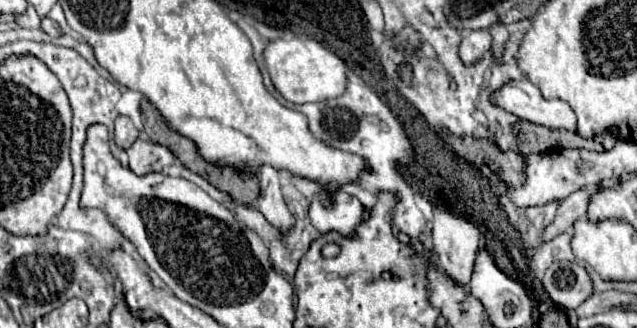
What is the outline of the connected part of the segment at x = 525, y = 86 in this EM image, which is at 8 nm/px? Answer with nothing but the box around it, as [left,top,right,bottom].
[493,80,577,132]

